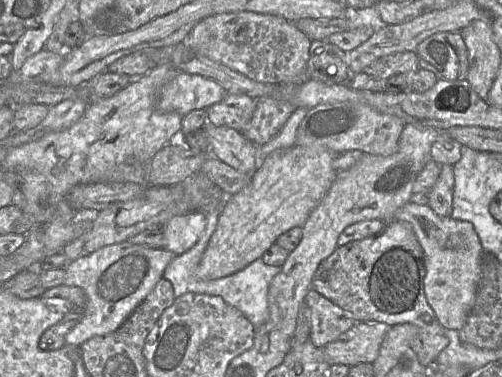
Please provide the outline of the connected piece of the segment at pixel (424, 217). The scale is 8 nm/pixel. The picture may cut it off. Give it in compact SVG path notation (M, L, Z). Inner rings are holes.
M411 202L396 211L394 220L408 222L423 249L426 268L424 293L436 319L445 329L459 332L475 304L481 278L483 248L473 225L468 221L440 216L428 205Z

